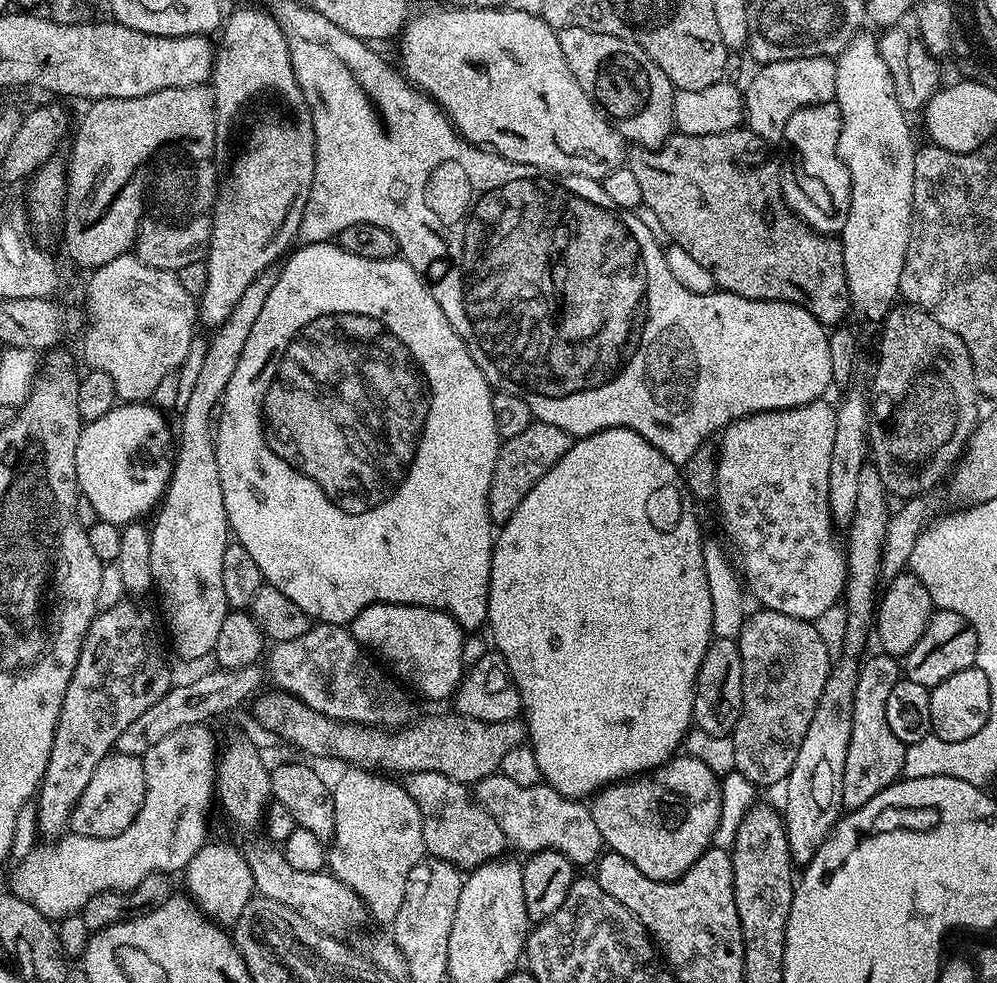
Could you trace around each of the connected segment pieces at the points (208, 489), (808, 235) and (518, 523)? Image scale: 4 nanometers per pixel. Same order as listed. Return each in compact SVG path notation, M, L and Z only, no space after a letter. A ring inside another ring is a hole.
M267 275L246 286L242 298L238 298L238 304L230 310L230 318L211 333L212 345L209 343L204 351L198 382L179 413L180 432L178 428L172 477L168 479L168 489L155 513L156 521L150 524L152 583L155 591L160 591L160 604L164 607L164 620L172 635L172 648L184 660L200 660L215 653L218 629L230 610L226 589L222 587L222 554L226 554L230 542L230 529L226 502L222 502L222 481L218 479L214 413L224 399L226 386L230 386L230 377L238 366L238 358L242 358L250 329L266 303L269 287Z
M741 126L729 132L719 132L718 134L702 134L701 136L681 136L673 134L668 137L665 144L659 148L641 148L632 146L626 152L626 166L638 181L638 186L642 190L644 204L654 210L656 217L662 222L662 227L668 235L669 241L678 245L698 266L710 270L714 278L716 288L738 294L742 298L751 300L785 300L791 304L801 304L814 318L818 318L825 326L836 326L841 323L844 315L849 315L850 301L848 298L848 287L846 286L846 266L842 258L842 246L835 235L815 232L809 224L805 224L791 208L784 202L784 192L780 189L780 177L782 175L781 165L776 165L772 161L772 156L767 152L765 141L760 139L758 134L754 134L748 127Z
M604 428L601 432L579 437L573 443L572 448L566 450L566 454L562 454L558 463L532 487L530 494L526 494L526 498L522 498L522 506L518 506L518 510L514 510L514 514L510 514L510 518L502 525L495 537L492 550L492 577L488 591L487 627L492 628L492 636L496 639L496 644L494 642L495 651L500 652L502 658L506 658L506 666L512 672L514 682L520 691L520 706L522 719L526 725L526 740L538 762L538 770L543 783L550 785L555 792L560 792L563 796L588 798L610 784L633 776L643 776L646 772L652 772L656 768L662 767L667 760L671 760L681 751L685 737L688 735L689 729L693 727L692 703L696 689L696 675L702 666L702 658L706 658L706 650L714 637L712 635L712 615L710 614L710 585L706 582L706 562L704 561L705 537L700 536L700 524L696 521L696 512L692 507L694 507L694 501L688 494L681 469L677 465L671 464L655 446L646 442L646 438L642 438L642 434L638 434L629 428Z

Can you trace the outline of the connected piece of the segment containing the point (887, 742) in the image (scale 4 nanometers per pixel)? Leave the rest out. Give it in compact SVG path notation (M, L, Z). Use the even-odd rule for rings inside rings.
M887 654L869 655L861 663L858 686L854 690L854 722L850 730L850 750L846 750L846 770L842 774L842 802L845 809L861 808L902 776L906 745L898 742L886 723L886 698L902 679L902 664Z

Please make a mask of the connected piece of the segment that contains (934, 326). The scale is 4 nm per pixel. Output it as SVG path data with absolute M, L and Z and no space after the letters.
M907 302L888 311L880 330L880 361L870 388L870 460L893 497L924 496L949 475L981 419L974 366L958 334Z

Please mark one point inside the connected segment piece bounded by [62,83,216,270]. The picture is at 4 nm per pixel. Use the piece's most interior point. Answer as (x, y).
(117, 137)

